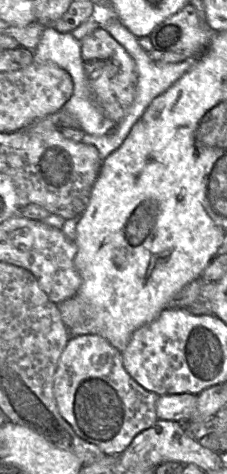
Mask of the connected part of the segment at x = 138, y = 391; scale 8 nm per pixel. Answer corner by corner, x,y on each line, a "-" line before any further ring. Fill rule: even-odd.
81,334
78,336
73,336
69,339
68,344
63,350
58,366
54,375
53,392
57,404
57,408
61,416
67,421
67,423
72,427
74,432
81,439
88,443
96,445
105,455
118,456
121,454
132,442
132,440
143,430
151,427
157,421
156,414
156,403
160,396
157,394
147,391
142,386
140,386
125,370
123,366
122,354
115,347
113,347
106,339
99,335
94,334

